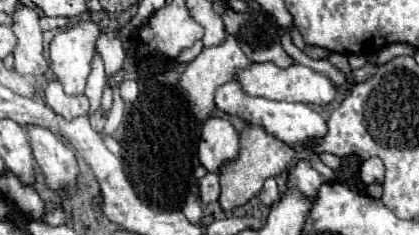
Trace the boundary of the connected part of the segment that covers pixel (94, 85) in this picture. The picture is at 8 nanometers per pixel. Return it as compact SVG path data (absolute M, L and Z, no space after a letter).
M96 52L94 54L94 60L92 60L92 72L88 76L88 86L86 90L90 90L90 104L92 104L92 112L100 106L100 98L102 98L102 86L104 86L104 64L102 64L102 58L100 54Z

